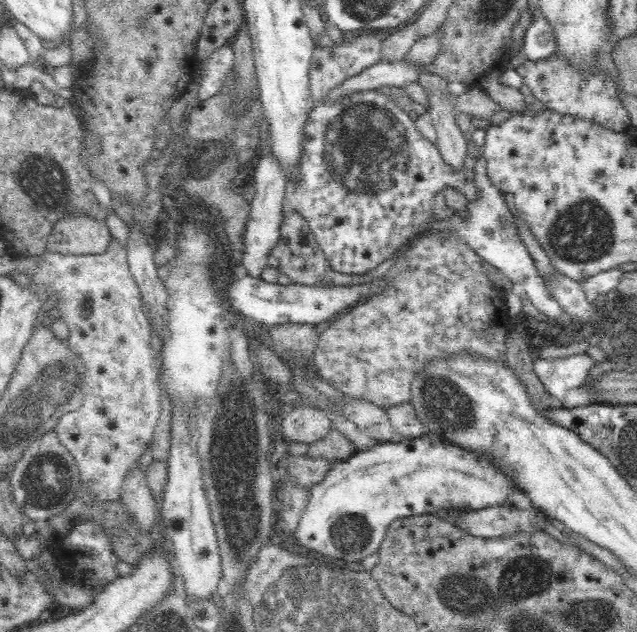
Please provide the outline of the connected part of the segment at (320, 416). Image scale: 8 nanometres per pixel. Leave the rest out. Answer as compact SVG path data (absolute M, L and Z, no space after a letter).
M314 405L295 406L282 422L282 434L288 442L313 443L324 438L332 422L324 410Z

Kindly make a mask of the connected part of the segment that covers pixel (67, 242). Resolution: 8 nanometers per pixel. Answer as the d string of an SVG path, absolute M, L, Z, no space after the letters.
M84 213L70 215L56 221L47 240L47 252L62 254L87 255L103 253L111 242L111 234L106 220L97 220Z

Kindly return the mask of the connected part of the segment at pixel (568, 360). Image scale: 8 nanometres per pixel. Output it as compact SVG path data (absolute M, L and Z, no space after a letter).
M587 353L574 354L574 356L564 356L564 358L542 358L533 360L534 372L537 377L542 381L545 389L552 395L560 400L564 397L566 392L571 388L582 387L585 380L589 379L588 372L594 367L596 363L591 356Z

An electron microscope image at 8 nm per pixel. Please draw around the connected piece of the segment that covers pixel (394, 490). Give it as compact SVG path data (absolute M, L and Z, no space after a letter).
M425 433L420 438L396 438L378 442L366 451L356 451L344 461L334 461L328 474L310 488L308 503L301 512L295 537L308 550L354 562L377 552L388 527L397 518L434 515L442 508L476 511L498 504L512 505L509 504L510 494L517 489L514 481L496 469L490 459L449 443L436 433Z

